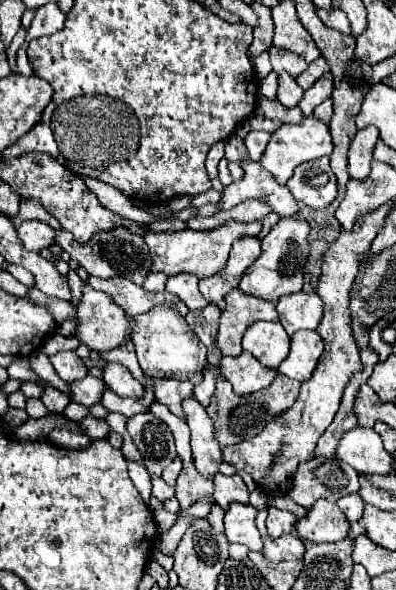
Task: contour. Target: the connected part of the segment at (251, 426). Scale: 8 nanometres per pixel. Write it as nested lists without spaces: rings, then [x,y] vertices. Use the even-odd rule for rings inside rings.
[[[276,375],[274,381],[270,383],[270,387],[252,393],[252,395],[236,395],[232,391],[232,385],[228,385],[228,381],[218,381],[216,391],[212,395],[212,401],[208,405],[208,415],[214,421],[214,433],[216,433],[216,441],[220,443],[220,447],[226,445],[236,445],[240,441],[248,441],[252,439],[260,427],[264,427],[266,423],[270,423],[276,415],[280,415],[282,411],[286,411],[288,407],[292,407],[300,393],[300,381],[288,379],[284,375]]]

